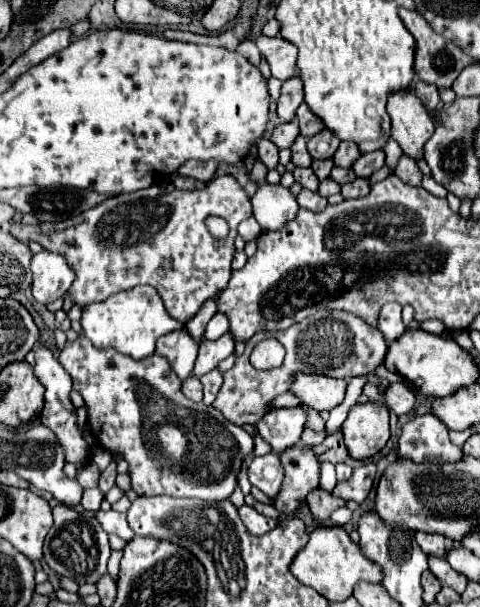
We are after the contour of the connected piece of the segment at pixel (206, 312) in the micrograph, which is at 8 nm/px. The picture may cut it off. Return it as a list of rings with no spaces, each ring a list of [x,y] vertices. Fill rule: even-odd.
[[[211,298],[209,302],[205,302],[205,306],[201,306],[201,310],[185,324],[185,328],[189,330],[189,334],[201,342],[201,336],[205,332],[205,326],[209,322],[209,318],[213,318],[213,314],[217,314],[217,298]]]

